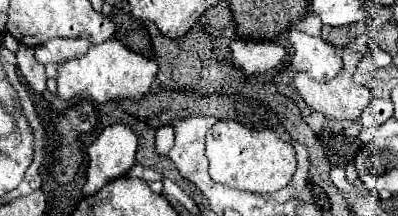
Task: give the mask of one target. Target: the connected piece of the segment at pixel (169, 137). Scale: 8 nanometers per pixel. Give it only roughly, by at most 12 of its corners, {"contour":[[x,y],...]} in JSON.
{"contour":[[172,126],[156,130],[156,152],[168,154],[174,144]]}

